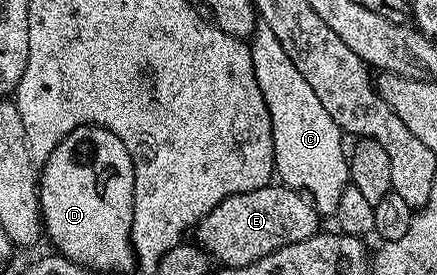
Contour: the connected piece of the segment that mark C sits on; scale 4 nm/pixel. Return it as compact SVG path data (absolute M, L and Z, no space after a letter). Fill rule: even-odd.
M256 25L249 39L253 72L257 76L257 88L265 96L265 108L269 108L269 120L273 128L273 152L275 174L282 185L310 198L312 206L323 216L334 216L341 194L349 183L349 154L343 151L345 135L339 125L325 112L317 92L309 88L305 76L289 60L281 40L273 36L273 28Z

